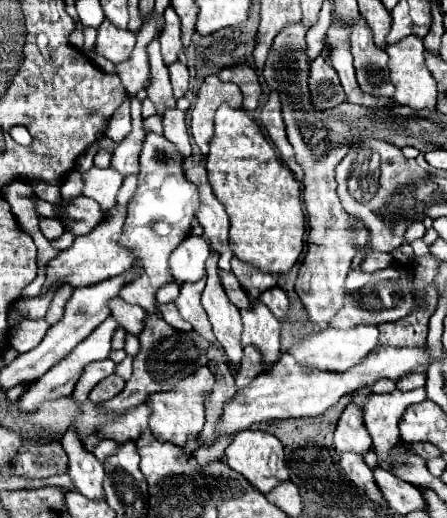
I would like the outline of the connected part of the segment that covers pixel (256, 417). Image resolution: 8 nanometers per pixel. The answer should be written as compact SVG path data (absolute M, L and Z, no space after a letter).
M378 346L374 352L366 356L366 360L358 366L352 366L344 372L324 372L324 370L310 370L306 366L298 366L290 354L282 354L282 358L266 372L258 374L246 388L238 390L238 396L226 402L224 416L218 426L218 434L236 434L246 430L250 424L266 422L266 420L284 420L284 418L308 418L320 416L324 410L334 406L338 398L344 394L372 388L378 380L390 378L398 382L416 366L428 366L430 352L428 346Z

